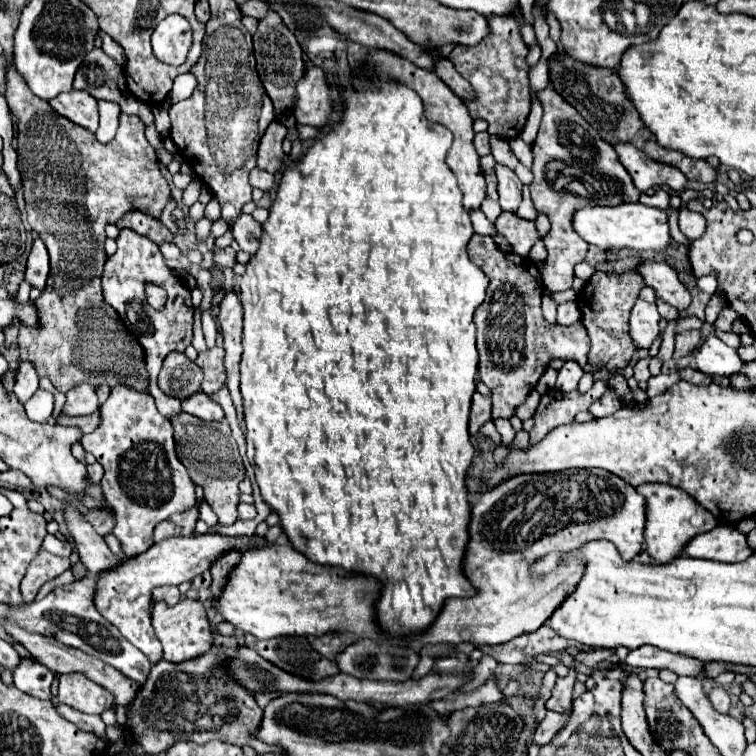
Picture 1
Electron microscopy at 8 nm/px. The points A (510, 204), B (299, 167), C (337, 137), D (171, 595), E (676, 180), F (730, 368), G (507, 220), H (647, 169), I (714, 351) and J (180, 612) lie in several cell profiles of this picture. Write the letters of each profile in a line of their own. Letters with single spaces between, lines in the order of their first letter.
A
B C
D
E H
F I
G
J

